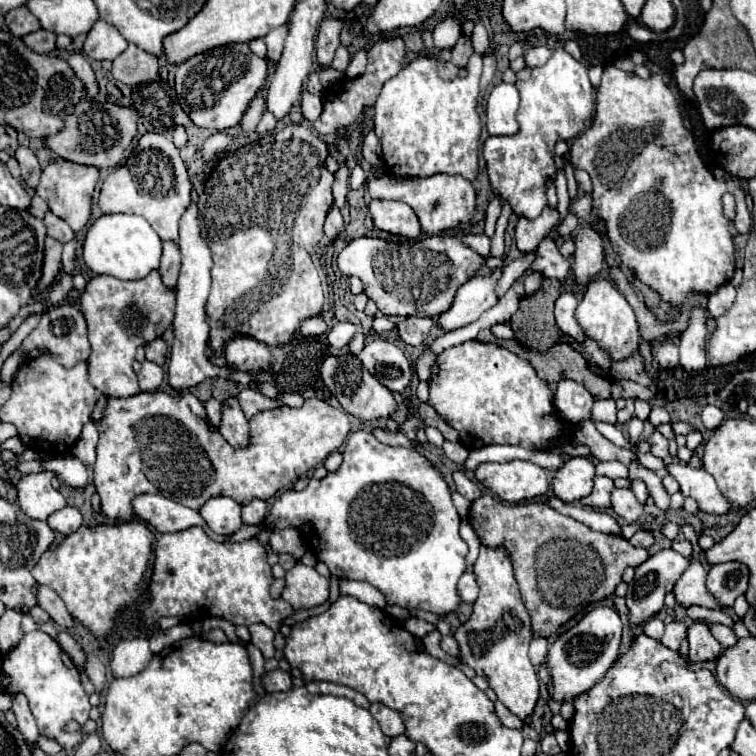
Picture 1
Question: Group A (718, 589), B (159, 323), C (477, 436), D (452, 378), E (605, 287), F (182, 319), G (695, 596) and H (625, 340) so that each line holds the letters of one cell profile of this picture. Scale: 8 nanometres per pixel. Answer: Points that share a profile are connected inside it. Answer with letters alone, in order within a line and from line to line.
A
B
C D
E H
F
G

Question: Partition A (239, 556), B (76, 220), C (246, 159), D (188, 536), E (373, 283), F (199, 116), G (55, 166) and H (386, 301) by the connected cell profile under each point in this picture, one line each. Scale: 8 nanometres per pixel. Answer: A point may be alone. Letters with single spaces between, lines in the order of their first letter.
A D
B G
C
E H
F

